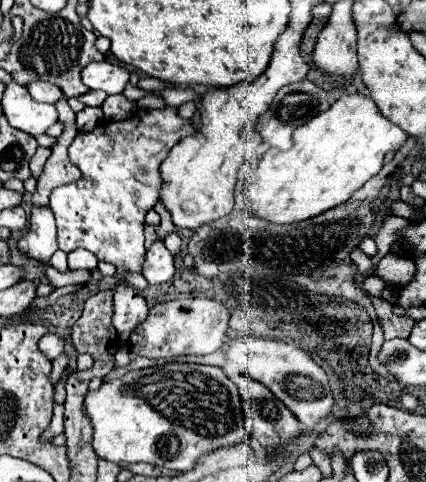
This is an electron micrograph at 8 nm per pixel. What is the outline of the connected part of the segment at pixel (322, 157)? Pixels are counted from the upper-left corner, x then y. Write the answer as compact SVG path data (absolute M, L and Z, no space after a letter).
M351 92L293 132L293 146L285 152L269 148L253 174L245 180L249 212L271 224L295 224L315 218L351 198L381 166L383 156L397 150L409 136L385 120L371 98Z

